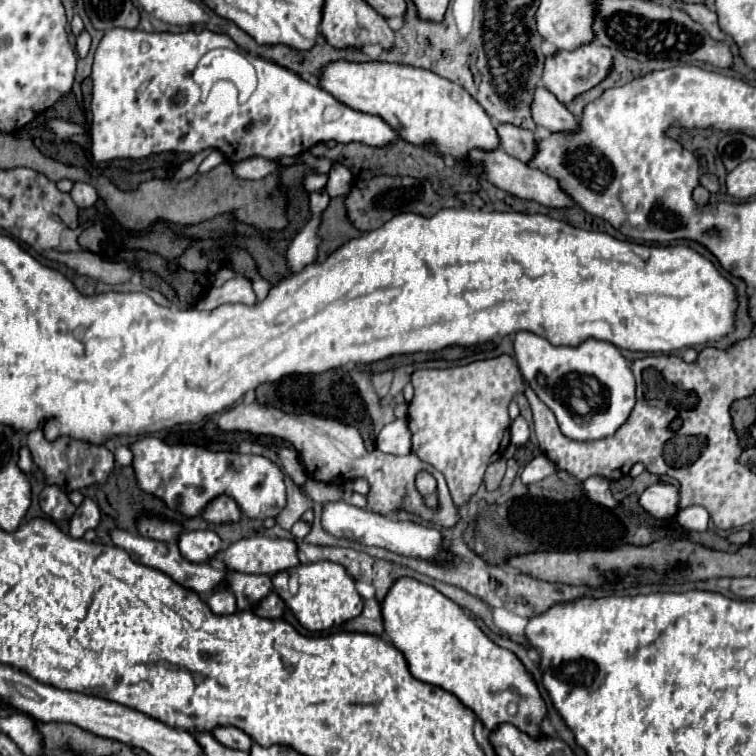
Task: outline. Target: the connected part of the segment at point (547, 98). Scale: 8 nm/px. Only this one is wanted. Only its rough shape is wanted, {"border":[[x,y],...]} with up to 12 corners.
{"border":[[535,87],[531,117],[549,131],[573,131],[577,119],[545,87]]}

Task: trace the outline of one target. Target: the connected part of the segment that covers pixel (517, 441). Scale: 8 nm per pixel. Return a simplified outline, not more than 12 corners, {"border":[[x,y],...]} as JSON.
{"border":[[519,415],[511,425],[511,443],[529,441],[529,425]]}

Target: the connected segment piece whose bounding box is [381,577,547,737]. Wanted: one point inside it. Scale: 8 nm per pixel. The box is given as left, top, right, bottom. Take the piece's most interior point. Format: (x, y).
(443, 646)

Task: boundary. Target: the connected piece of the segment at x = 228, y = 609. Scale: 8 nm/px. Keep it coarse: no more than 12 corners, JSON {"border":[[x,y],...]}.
{"border":[[213,591],[207,605],[217,615],[237,611],[231,591]]}

